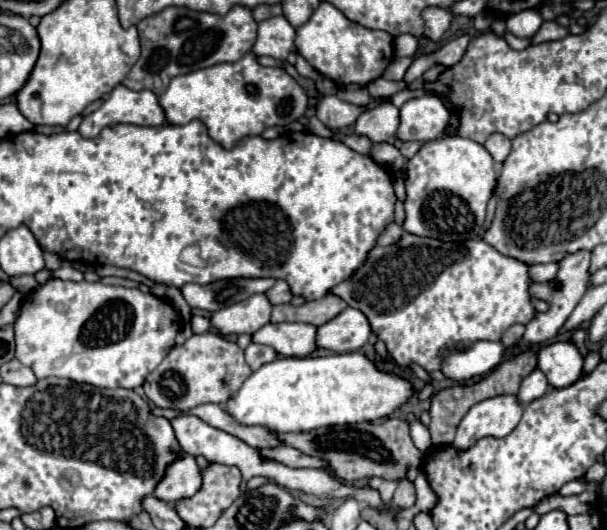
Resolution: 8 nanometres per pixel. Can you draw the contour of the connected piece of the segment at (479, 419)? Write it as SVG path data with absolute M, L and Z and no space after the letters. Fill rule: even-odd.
M499 395L485 399L473 405L461 419L453 445L459 449L467 449L485 435L505 437L517 427L521 415L523 405L515 395Z

